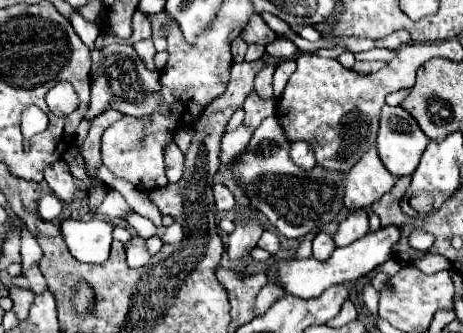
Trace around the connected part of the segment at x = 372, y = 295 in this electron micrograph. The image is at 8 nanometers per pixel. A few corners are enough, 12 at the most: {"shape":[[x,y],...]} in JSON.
{"shape":[[372,285],[362,291],[366,307],[378,309],[378,291]]}

